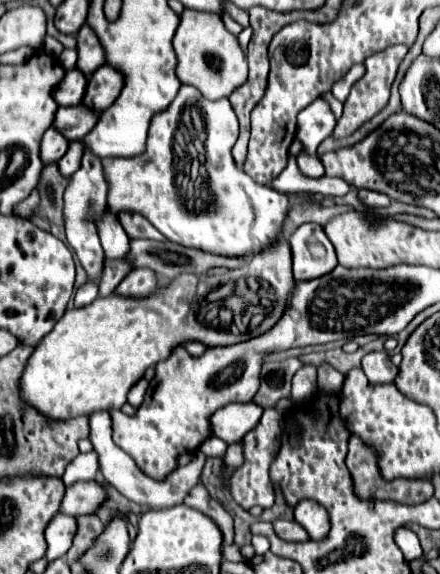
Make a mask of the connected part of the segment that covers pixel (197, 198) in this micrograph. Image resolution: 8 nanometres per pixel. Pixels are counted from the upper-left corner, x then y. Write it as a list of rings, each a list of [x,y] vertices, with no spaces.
[[[181,86],[179,88],[179,94],[175,96],[175,100],[171,102],[171,106],[157,114],[153,120],[151,120],[151,128],[149,128],[149,138],[147,138],[147,150],[141,154],[141,156],[131,156],[131,158],[103,158],[103,168],[105,168],[105,178],[109,182],[109,196],[107,196],[107,202],[109,202],[109,210],[113,210],[115,216],[119,216],[121,212],[137,212],[141,216],[145,216],[153,226],[157,226],[161,230],[161,234],[165,234],[171,242],[177,242],[181,246],[189,246],[189,248],[199,248],[199,250],[209,250],[213,254],[219,254],[219,256],[253,256],[257,250],[261,252],[263,248],[271,246],[277,242],[281,230],[283,230],[283,224],[285,224],[285,218],[287,218],[287,212],[289,212],[289,198],[269,186],[263,186],[263,184],[257,184],[253,178],[249,178],[245,172],[239,172],[239,168],[235,166],[233,162],[233,156],[231,156],[231,148],[233,144],[237,142],[237,136],[239,136],[239,124],[237,124],[237,116],[229,104],[229,100],[205,100],[193,86]]]

